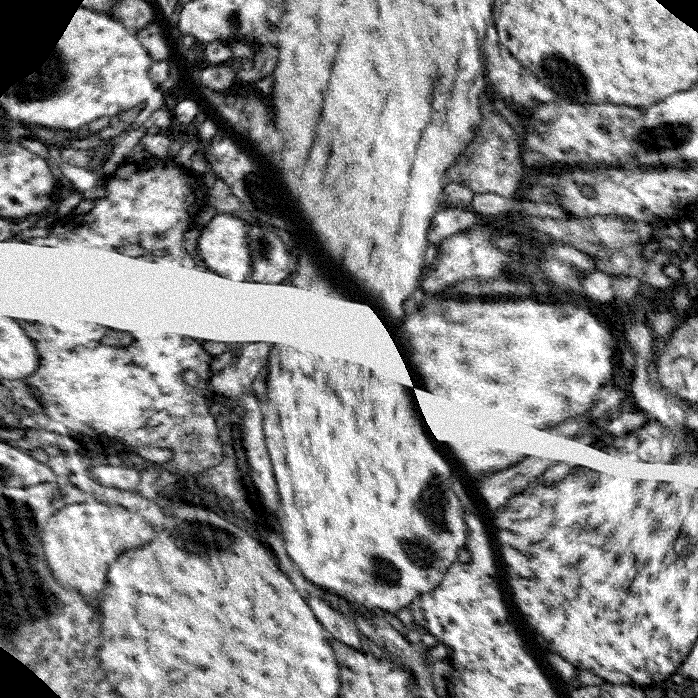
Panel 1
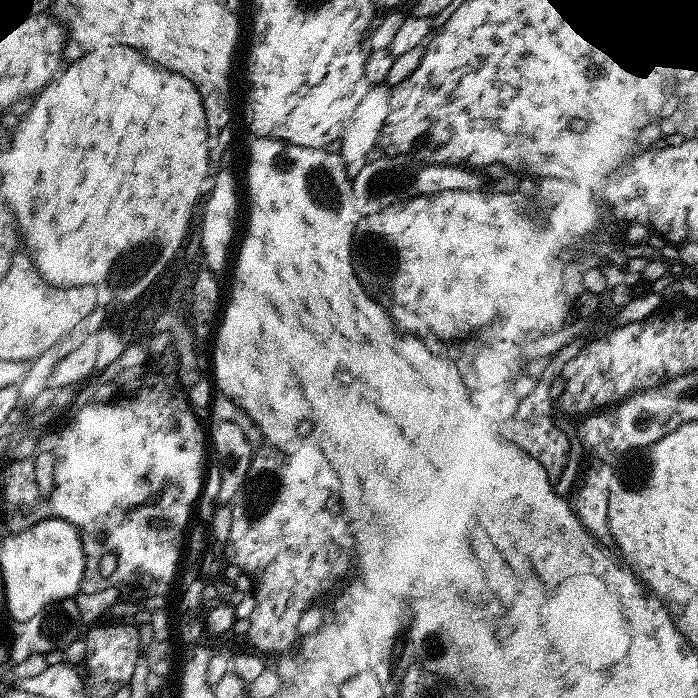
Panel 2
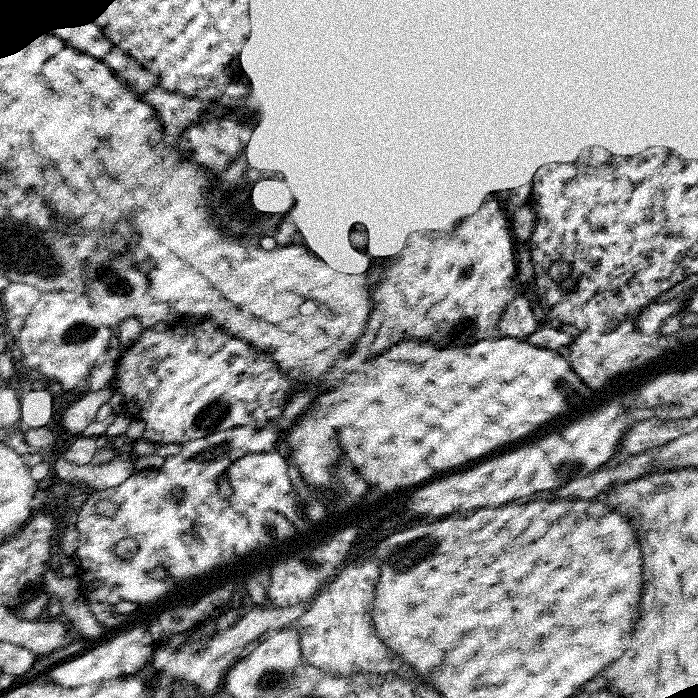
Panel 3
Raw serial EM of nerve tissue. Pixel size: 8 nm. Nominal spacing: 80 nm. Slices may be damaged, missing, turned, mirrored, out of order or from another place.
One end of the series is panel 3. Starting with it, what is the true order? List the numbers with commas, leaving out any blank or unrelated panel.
3, 2, 1

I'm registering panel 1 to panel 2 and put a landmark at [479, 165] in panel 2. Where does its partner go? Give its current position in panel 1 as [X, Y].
[543, 477]

